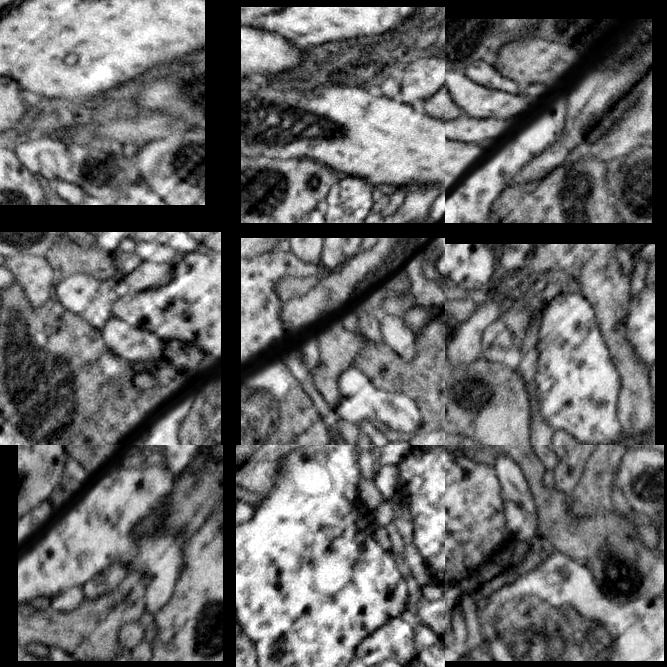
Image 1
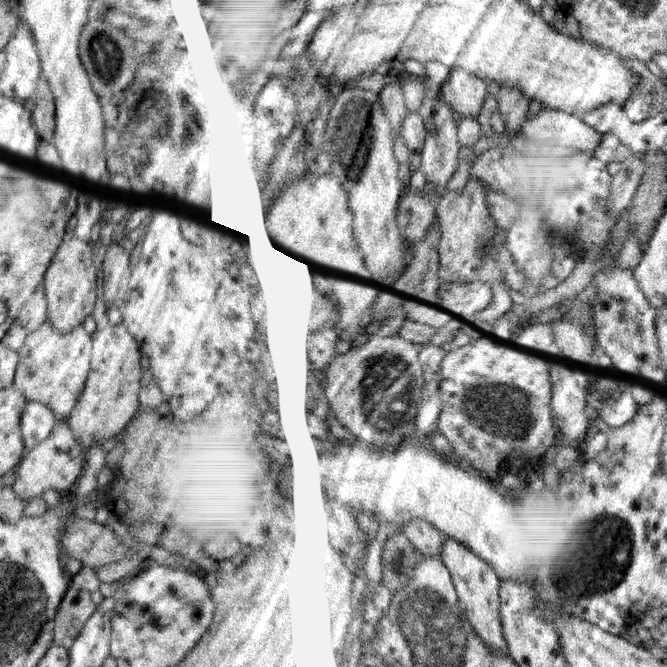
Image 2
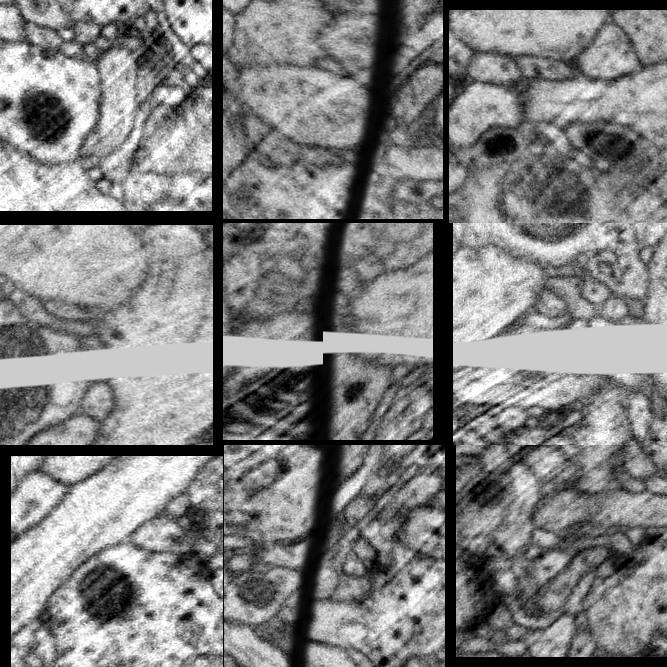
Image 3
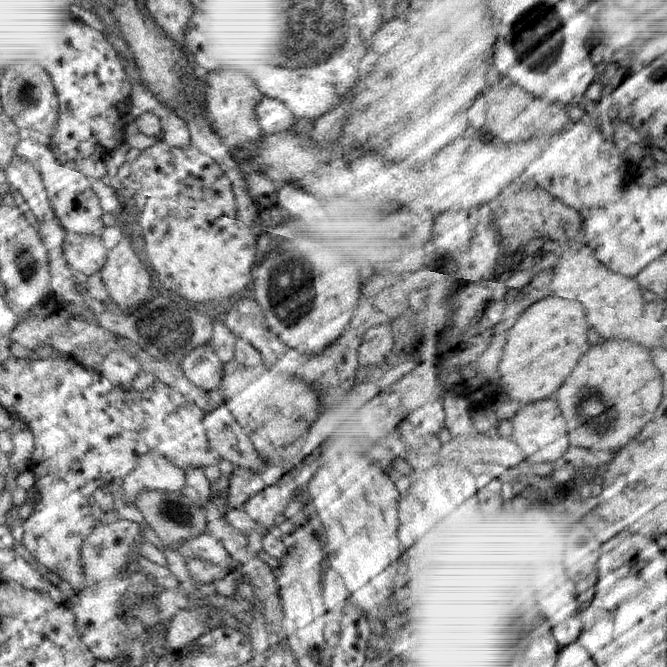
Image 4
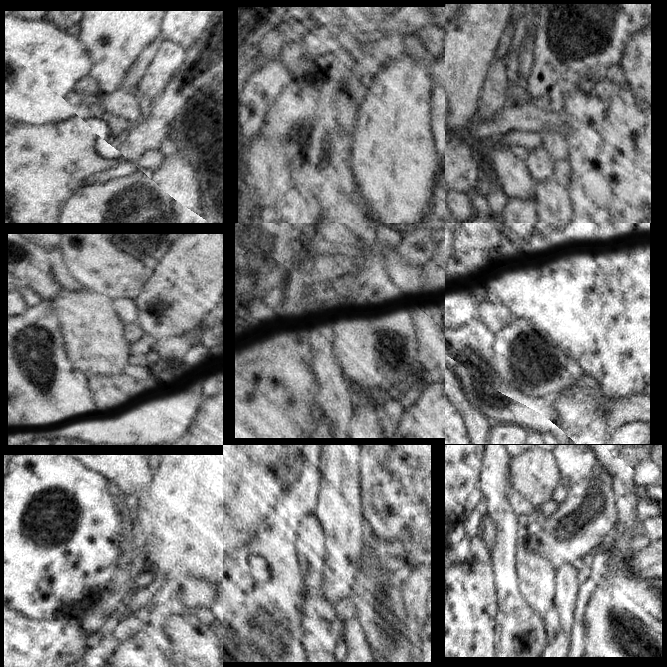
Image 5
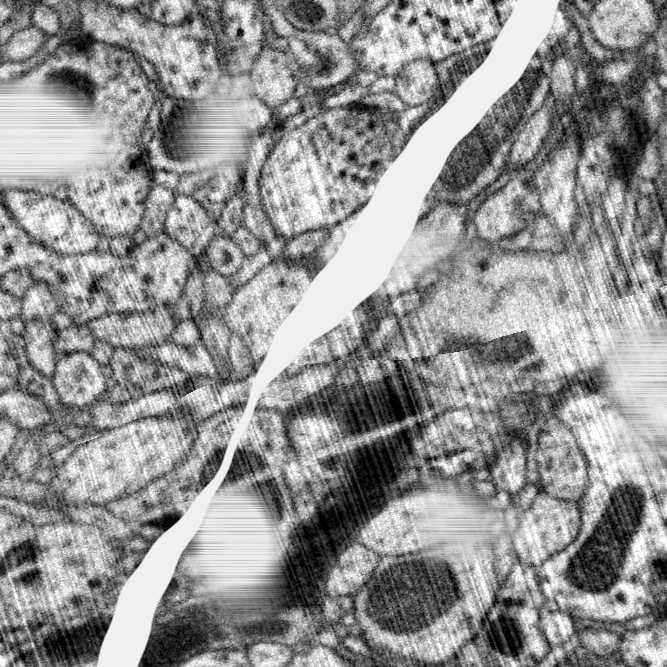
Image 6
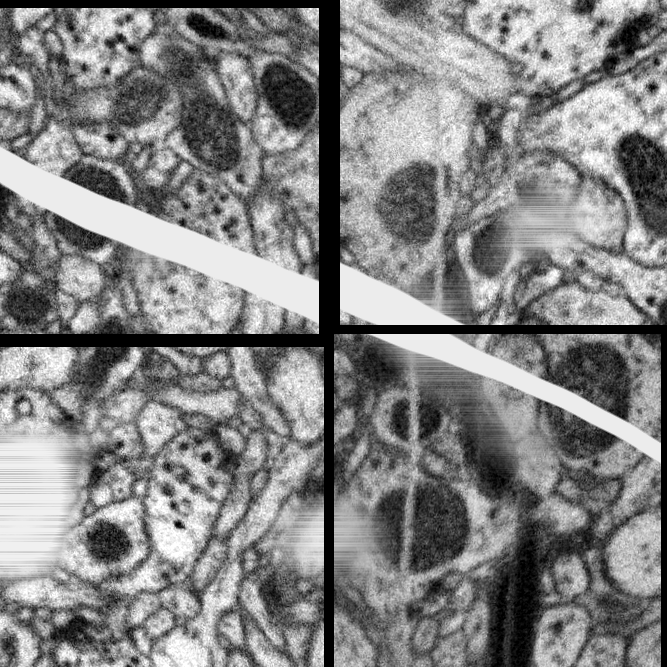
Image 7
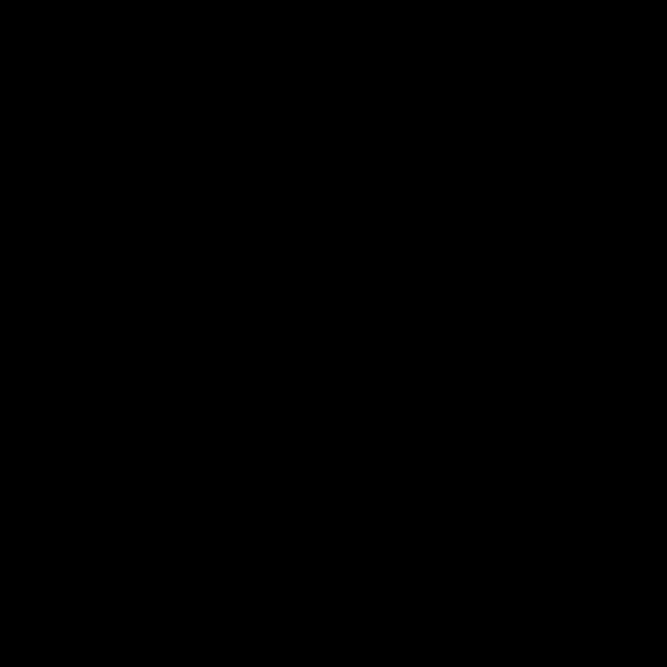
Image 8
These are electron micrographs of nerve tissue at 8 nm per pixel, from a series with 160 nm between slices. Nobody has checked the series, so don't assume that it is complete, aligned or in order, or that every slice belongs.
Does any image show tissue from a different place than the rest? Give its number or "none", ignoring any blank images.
1

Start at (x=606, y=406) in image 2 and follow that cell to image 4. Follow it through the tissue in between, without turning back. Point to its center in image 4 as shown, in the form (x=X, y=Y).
(x=79, y=210)

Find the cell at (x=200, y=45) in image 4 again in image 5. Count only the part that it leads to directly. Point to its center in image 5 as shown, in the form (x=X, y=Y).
(x=321, y=628)

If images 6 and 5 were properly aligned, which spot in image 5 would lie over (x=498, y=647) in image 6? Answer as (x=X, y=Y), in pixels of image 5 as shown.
(x=30, y=245)

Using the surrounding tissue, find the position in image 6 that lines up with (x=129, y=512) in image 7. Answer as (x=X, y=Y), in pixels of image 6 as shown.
(x=80, y=228)

